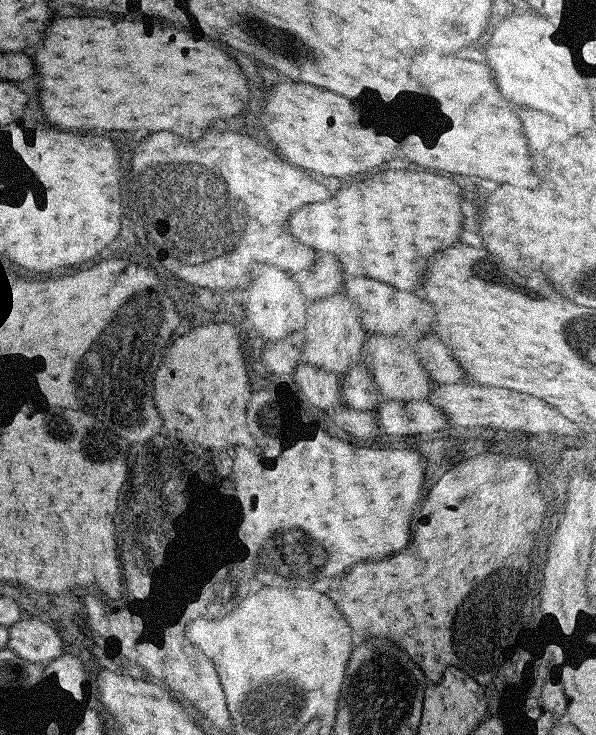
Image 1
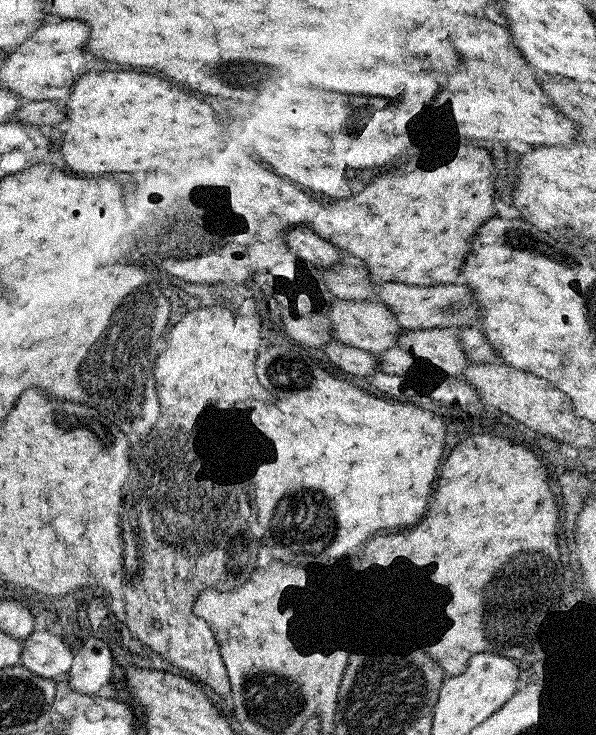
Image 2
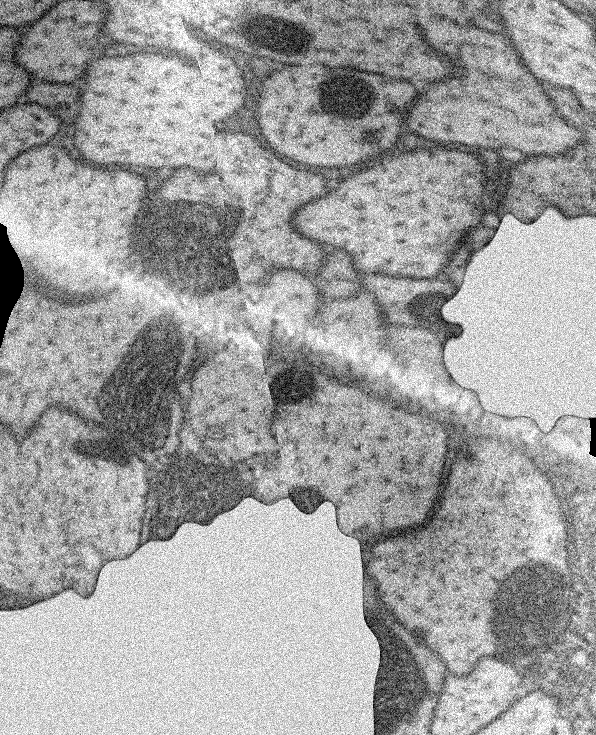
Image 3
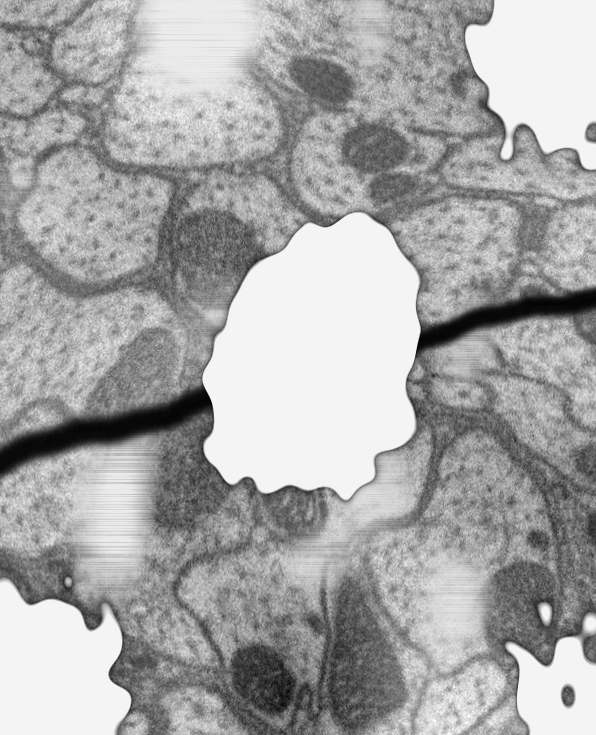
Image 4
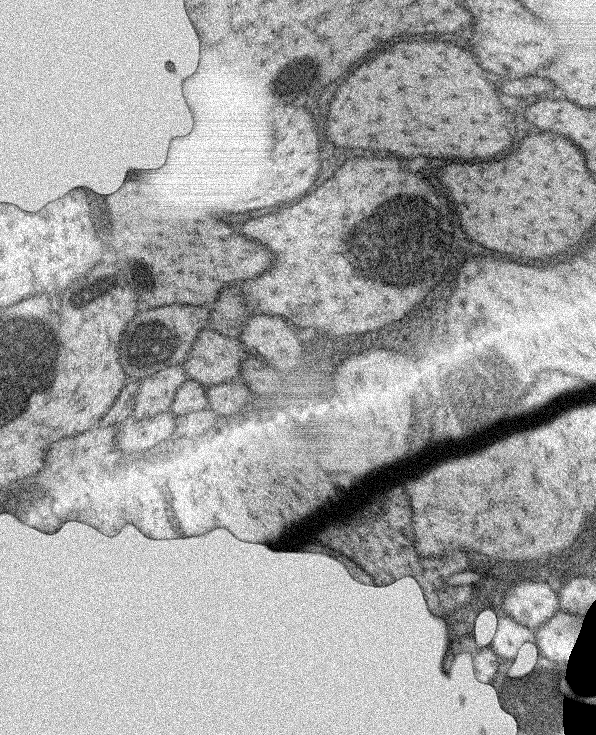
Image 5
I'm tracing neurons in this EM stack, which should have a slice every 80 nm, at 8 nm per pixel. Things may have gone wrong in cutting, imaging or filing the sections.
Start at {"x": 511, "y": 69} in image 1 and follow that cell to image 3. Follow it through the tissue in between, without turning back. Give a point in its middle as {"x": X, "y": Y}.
{"x": 560, "y": 47}

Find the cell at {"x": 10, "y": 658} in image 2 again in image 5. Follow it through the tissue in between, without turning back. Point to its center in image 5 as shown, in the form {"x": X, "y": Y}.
{"x": 564, "y": 638}

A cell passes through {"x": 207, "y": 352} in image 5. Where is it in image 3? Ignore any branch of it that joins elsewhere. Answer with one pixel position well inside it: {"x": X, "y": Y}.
{"x": 356, "y": 323}

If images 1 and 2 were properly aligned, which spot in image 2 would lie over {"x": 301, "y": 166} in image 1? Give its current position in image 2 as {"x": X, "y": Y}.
{"x": 280, "y": 175}

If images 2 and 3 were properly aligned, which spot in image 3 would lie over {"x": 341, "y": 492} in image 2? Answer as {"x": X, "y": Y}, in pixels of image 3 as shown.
{"x": 340, "y": 500}

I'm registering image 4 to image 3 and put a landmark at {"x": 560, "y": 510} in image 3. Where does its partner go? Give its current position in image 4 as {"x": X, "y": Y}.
{"x": 539, "y": 505}

